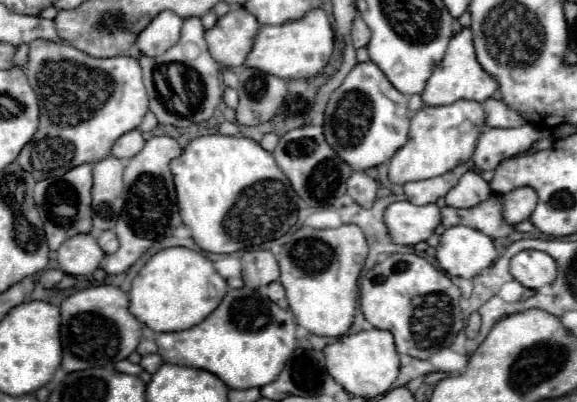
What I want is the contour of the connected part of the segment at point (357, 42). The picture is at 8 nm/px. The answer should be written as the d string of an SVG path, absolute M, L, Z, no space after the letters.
M357 18L357 20L353 22L351 36L353 36L353 46L355 46L355 48L363 48L363 46L369 44L369 40L371 40L371 30L369 30L369 26L363 22L363 18Z

